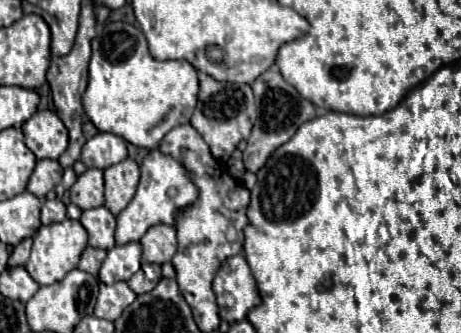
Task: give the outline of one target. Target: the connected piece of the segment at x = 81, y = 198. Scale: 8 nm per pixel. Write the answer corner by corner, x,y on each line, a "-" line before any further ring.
89,168
71,186
71,202
81,210
97,208
103,204
103,170

